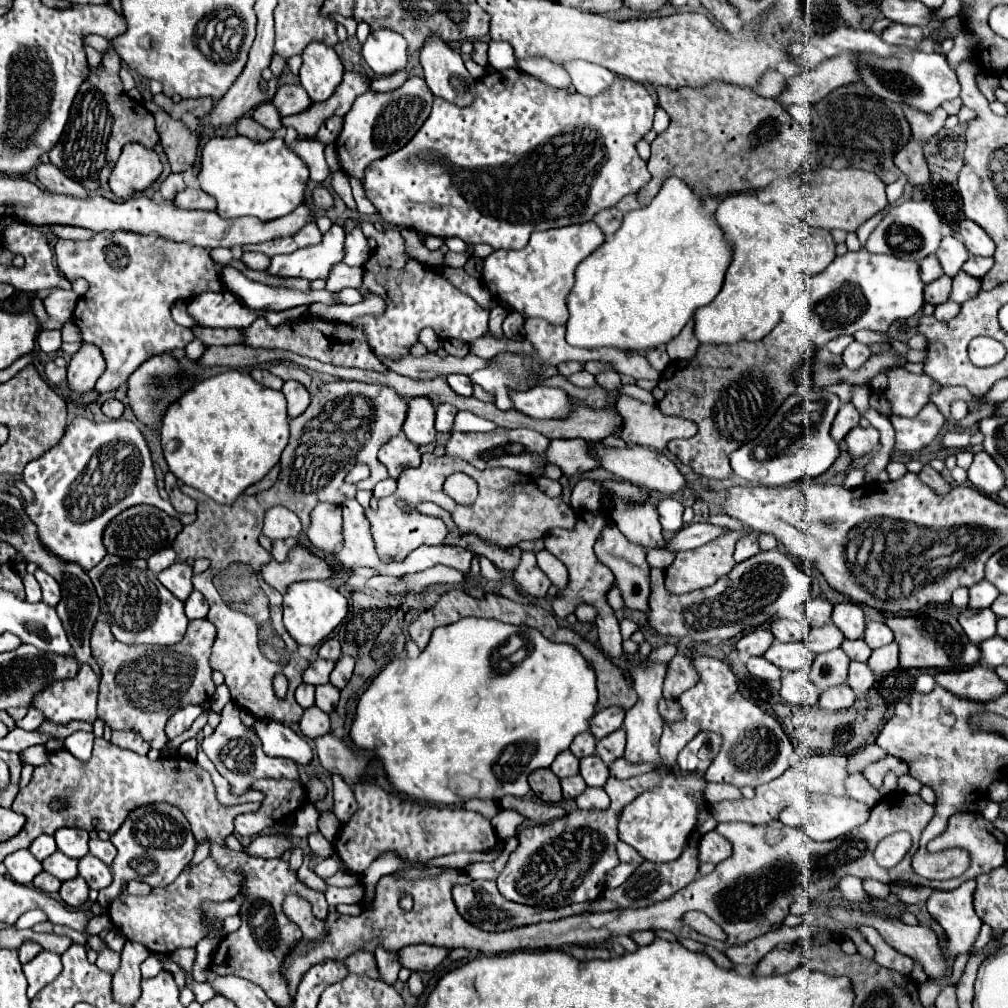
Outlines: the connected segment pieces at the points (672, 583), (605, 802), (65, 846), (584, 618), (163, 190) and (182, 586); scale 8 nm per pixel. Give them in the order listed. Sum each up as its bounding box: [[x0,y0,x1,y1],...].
[[665,532,743,594],[575,788,611,810],[55,828,89,858],[575,604,595,624],[159,174,185,202],[159,562,193,602]]

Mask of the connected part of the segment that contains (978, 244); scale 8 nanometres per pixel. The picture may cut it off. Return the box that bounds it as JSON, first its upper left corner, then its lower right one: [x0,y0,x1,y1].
[959,220,995,256]

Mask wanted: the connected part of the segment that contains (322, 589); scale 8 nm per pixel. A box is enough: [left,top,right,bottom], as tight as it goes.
[283,580,349,646]

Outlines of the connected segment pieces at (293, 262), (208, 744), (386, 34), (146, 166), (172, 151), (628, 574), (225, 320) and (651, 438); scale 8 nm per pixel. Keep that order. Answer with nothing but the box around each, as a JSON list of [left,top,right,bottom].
[[267,224,345,280],[201,702,299,794],[363,30,407,76],[109,144,163,198],[155,112,199,172],[595,524,651,614],[187,290,259,328],[617,396,697,450]]

